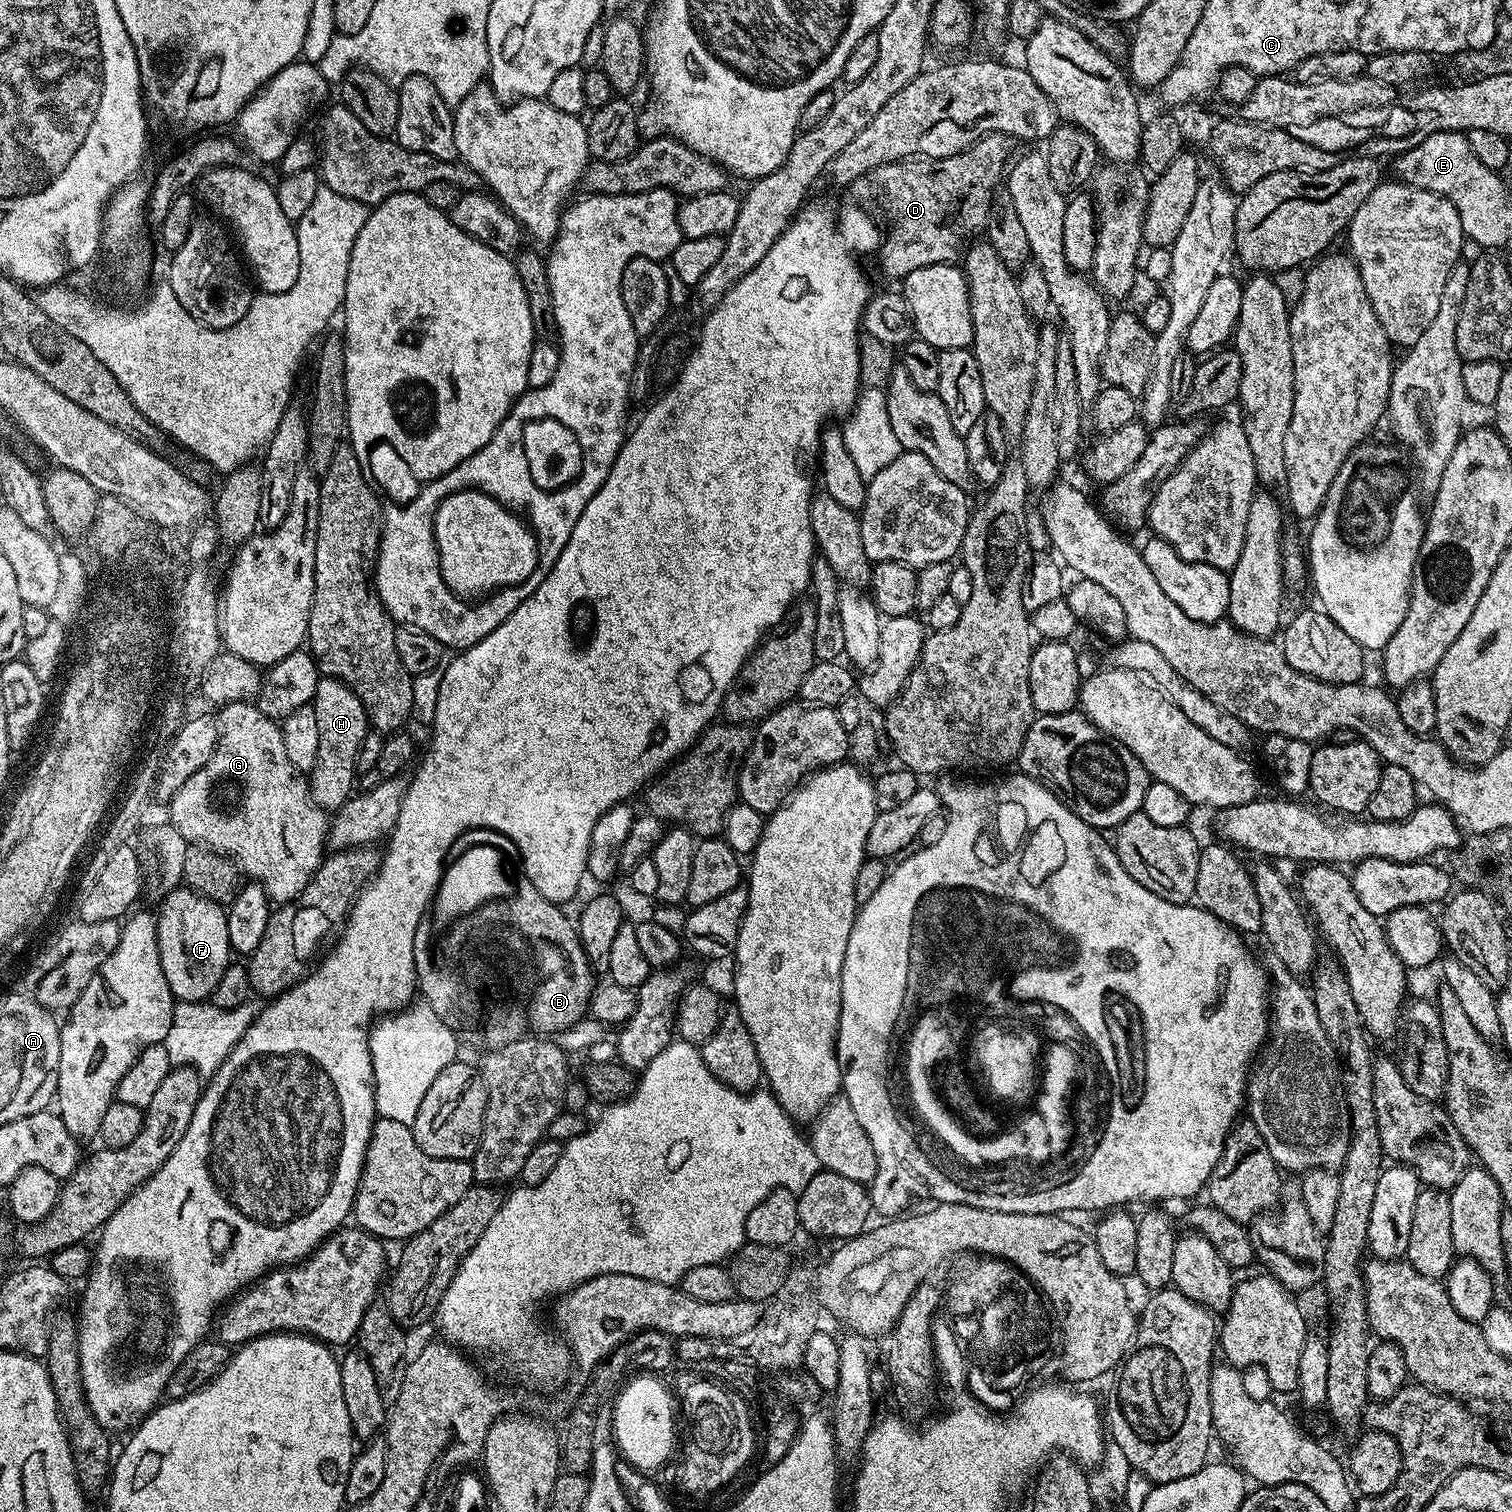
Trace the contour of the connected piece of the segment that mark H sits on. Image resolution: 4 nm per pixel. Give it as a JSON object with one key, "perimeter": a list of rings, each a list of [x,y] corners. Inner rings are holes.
{"perimeter":[[[333,676],[320,679],[310,706],[318,718],[318,758],[308,776],[308,789],[315,807],[335,814],[354,795],[352,787],[358,779],[358,750],[370,731],[368,715],[358,694]]]}

